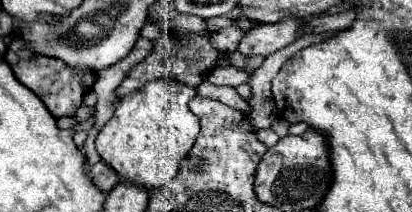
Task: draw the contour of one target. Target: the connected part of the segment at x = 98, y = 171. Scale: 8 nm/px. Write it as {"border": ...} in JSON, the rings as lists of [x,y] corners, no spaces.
{"border":[[[104,161],[96,163],[90,167],[88,177],[92,179],[92,183],[102,191],[108,193],[114,185],[120,183],[120,177],[116,177],[116,173],[112,173],[112,169],[108,169],[108,165],[104,165]]]}

